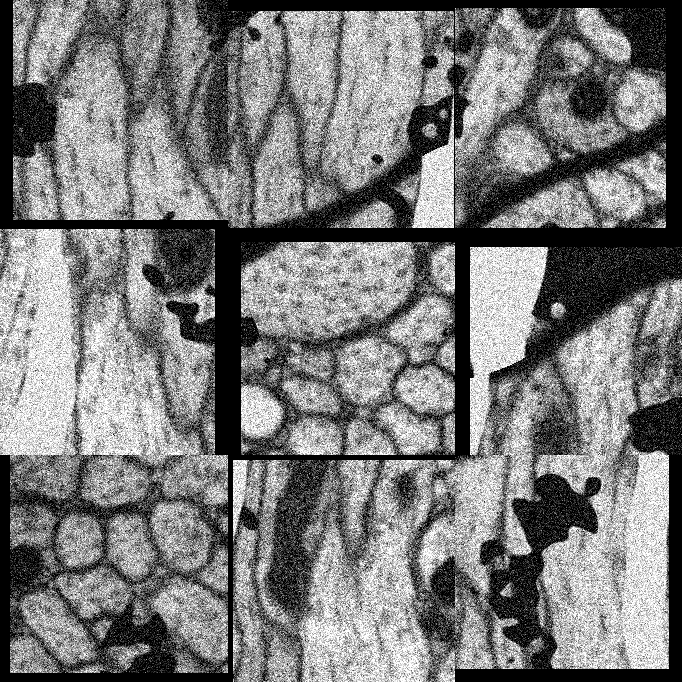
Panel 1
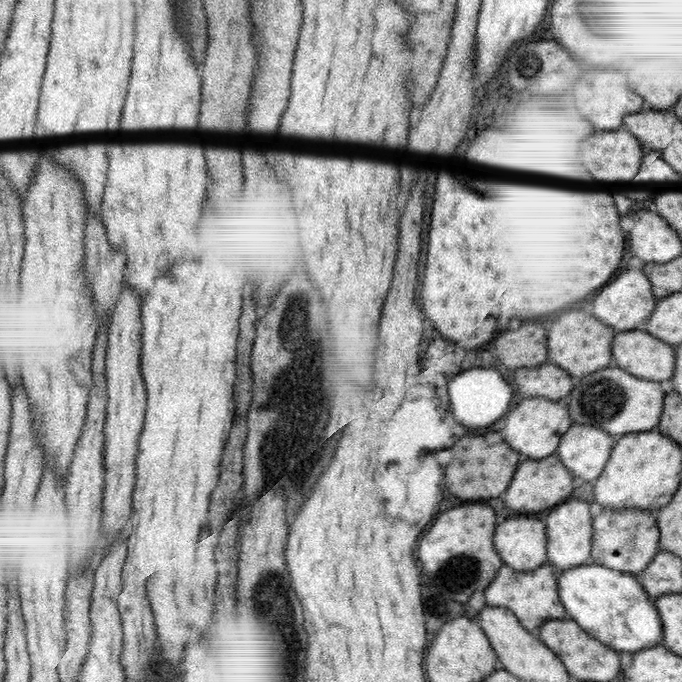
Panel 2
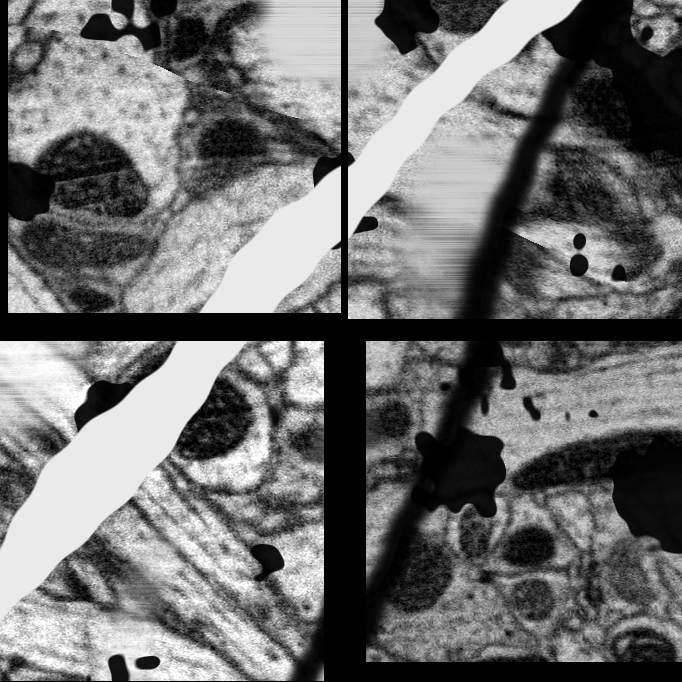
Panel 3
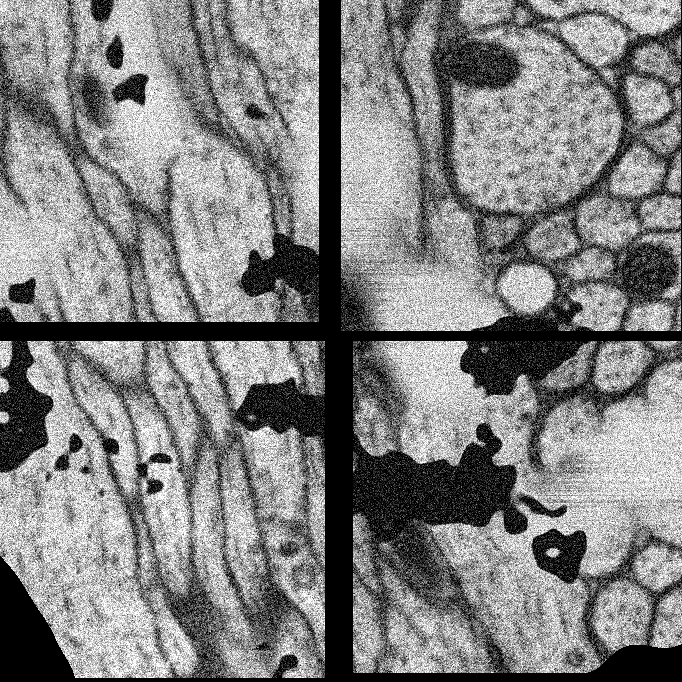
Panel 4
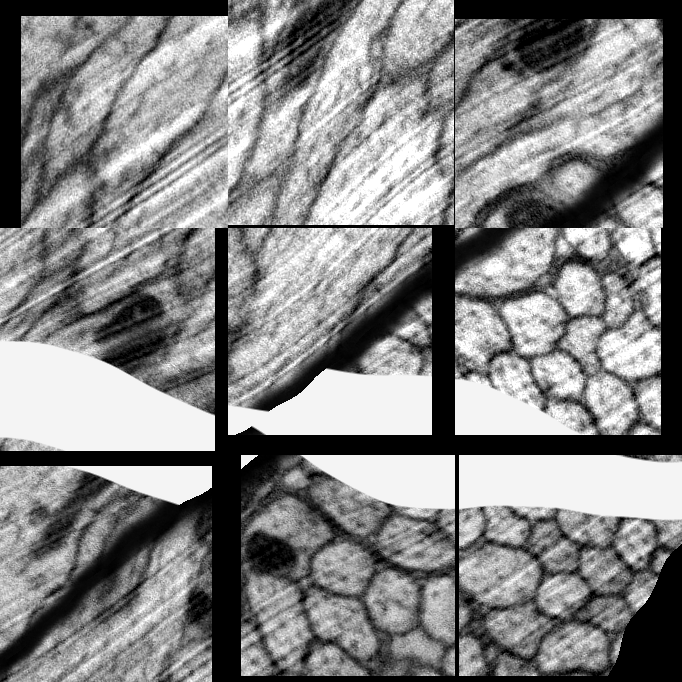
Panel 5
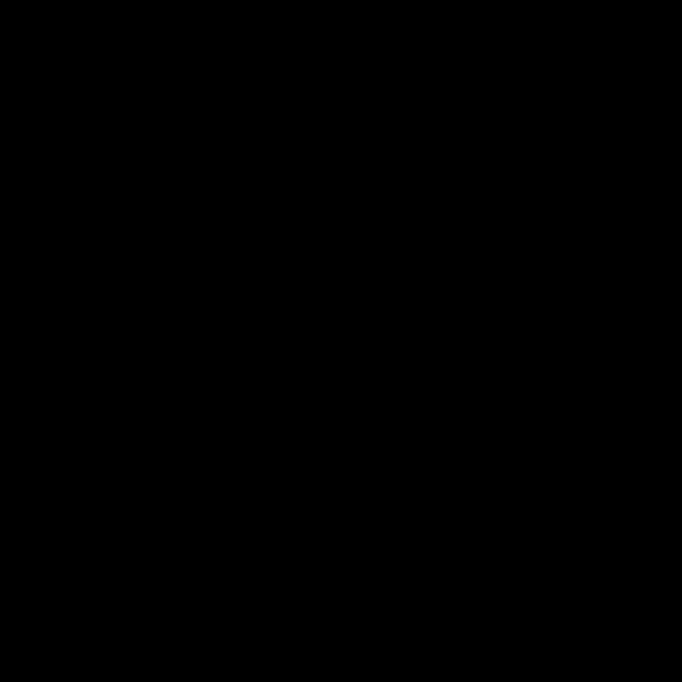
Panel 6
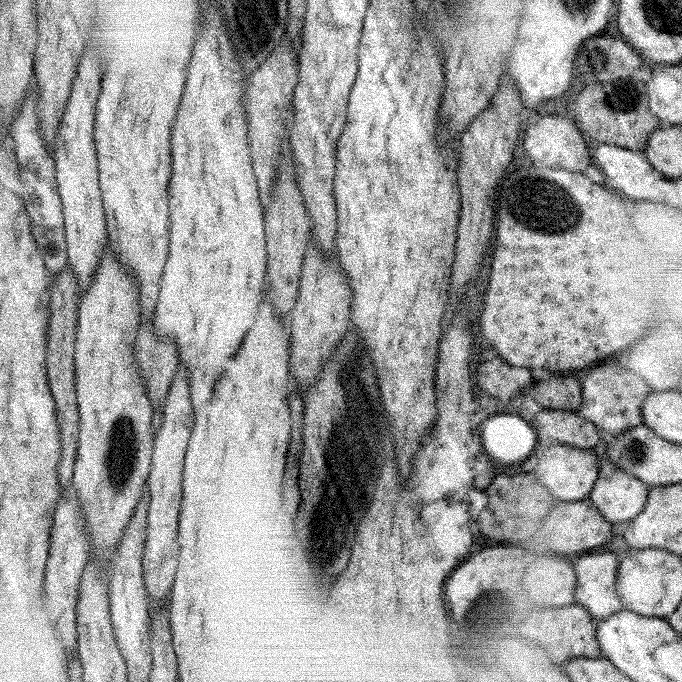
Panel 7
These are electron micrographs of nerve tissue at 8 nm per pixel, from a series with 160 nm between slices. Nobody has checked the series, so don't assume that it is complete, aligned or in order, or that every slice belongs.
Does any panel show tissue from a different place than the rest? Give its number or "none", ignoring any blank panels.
3

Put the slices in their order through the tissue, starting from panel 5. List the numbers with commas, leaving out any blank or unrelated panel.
5, 1, 7, 2, 4

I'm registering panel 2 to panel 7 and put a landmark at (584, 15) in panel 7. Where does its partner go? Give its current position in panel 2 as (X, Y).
(518, 17)

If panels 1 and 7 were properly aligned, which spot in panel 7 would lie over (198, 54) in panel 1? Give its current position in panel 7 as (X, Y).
(235, 70)

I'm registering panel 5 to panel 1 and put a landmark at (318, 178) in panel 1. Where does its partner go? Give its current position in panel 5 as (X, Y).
(129, 202)

